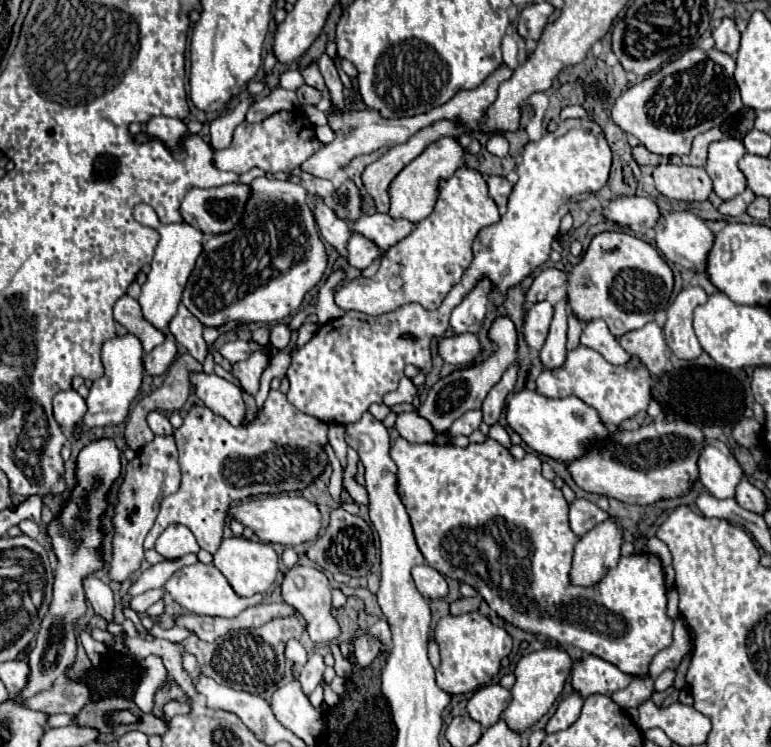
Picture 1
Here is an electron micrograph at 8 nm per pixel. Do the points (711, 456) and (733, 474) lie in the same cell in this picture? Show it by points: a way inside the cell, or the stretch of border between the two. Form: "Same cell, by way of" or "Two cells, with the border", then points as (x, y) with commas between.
Same cell, by way of (718, 457)

